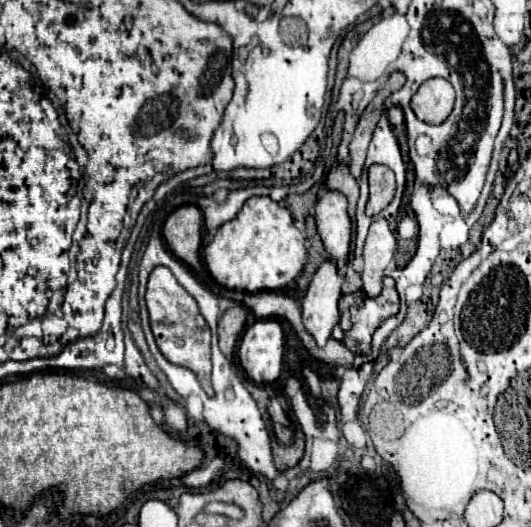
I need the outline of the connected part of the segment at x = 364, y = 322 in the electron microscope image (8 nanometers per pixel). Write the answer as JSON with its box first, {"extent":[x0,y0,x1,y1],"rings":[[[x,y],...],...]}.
{"extent":[332,278,398,354],"rings":[[[384,278],[384,290],[378,298],[366,298],[362,292],[346,294],[338,300],[340,310],[348,310],[352,326],[348,332],[336,328],[332,336],[344,342],[354,354],[370,354],[374,330],[392,314],[398,312],[398,292],[392,278]]]}

